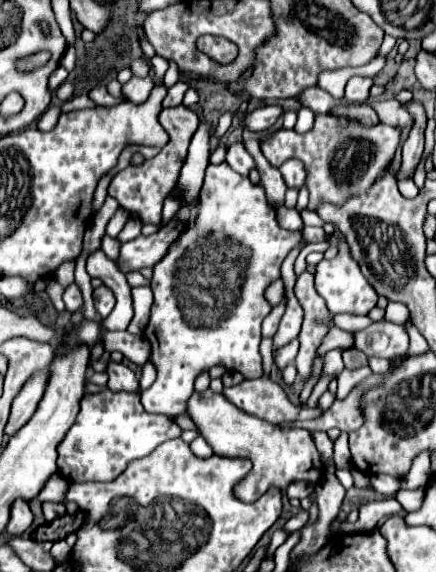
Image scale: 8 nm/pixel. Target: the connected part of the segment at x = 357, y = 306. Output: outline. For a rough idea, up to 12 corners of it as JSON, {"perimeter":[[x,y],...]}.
{"perimeter":[[341,240],[317,264],[315,288],[331,314],[365,316],[377,294]]}

